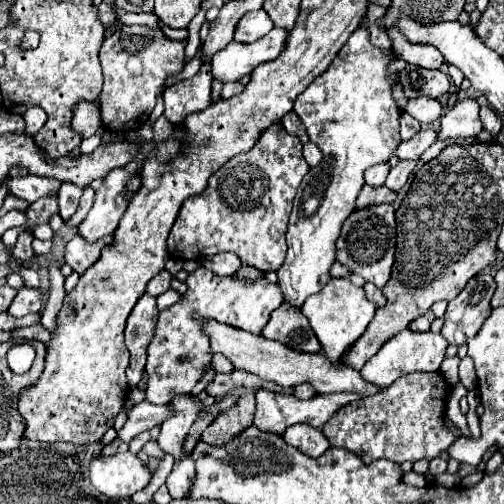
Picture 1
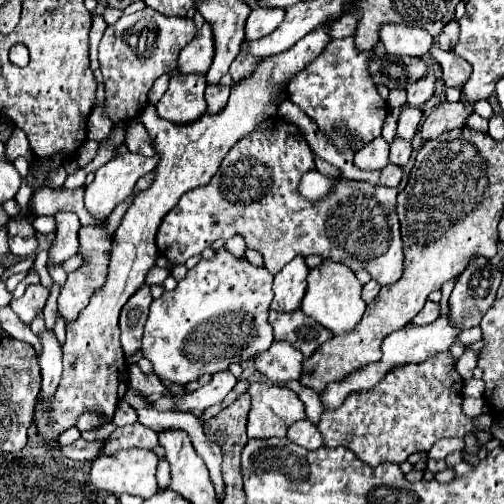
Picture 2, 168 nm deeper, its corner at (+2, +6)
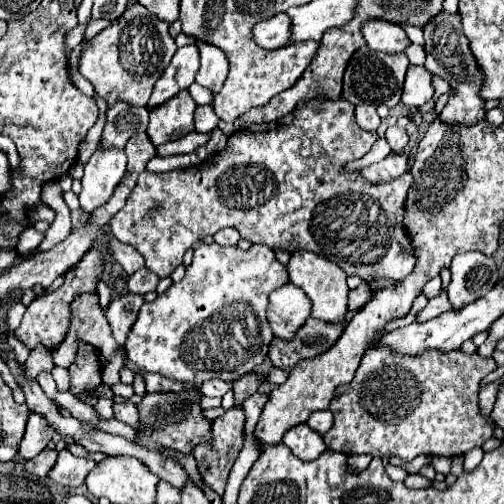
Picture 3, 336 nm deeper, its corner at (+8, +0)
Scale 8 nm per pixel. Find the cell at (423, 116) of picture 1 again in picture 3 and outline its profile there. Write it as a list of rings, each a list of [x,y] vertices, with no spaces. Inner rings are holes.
[[[410,65],[406,71],[402,103],[410,105],[410,107],[422,107],[426,101],[432,99],[432,95],[434,95],[432,73],[426,71],[424,67]]]

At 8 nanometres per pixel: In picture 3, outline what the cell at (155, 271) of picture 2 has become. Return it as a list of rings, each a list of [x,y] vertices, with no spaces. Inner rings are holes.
[[[144,267],[144,269],[136,271],[136,273],[128,279],[128,291],[144,295],[144,293],[148,293],[148,291],[156,291],[158,281],[160,281],[160,277],[158,277],[156,273],[152,273],[150,269]]]

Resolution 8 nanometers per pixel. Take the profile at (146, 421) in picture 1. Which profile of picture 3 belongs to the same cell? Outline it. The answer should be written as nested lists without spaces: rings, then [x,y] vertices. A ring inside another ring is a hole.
[[[210,379],[200,389],[202,389],[202,393],[206,397],[224,397],[232,389],[232,383],[230,381],[222,381],[222,379]]]

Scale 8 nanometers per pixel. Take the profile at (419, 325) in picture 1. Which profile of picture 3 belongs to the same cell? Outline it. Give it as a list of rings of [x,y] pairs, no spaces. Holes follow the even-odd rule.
[[[442,289],[436,297],[432,297],[432,299],[428,301],[428,305],[426,305],[426,307],[420,311],[420,315],[416,317],[416,321],[428,321],[428,319],[434,319],[434,317],[438,317],[438,315],[450,311],[450,309],[452,309],[452,305],[450,305],[450,301],[448,301],[446,289]]]

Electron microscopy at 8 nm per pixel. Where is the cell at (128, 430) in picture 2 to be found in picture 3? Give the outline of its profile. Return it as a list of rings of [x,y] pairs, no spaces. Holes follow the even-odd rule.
[[[62,449],[58,453],[56,465],[50,469],[48,477],[60,485],[68,487],[80,487],[86,479],[86,475],[96,467],[92,459],[86,457],[74,457],[68,449]]]

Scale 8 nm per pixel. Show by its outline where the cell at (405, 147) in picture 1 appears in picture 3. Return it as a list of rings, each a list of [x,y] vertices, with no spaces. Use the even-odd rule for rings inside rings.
[[[440,11],[436,17],[432,17],[424,25],[422,31],[424,31],[424,51],[426,51],[424,67],[432,75],[440,75],[442,79],[446,79],[452,87],[452,97],[446,103],[444,111],[440,113],[440,119],[444,119],[448,123],[466,123],[466,125],[482,121],[486,117],[484,99],[480,97],[480,87],[484,83],[484,75],[470,51],[470,41],[462,31],[460,15]]]

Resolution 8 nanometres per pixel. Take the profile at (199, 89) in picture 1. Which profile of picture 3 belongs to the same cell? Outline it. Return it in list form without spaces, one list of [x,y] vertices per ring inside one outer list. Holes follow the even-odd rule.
[[[182,91],[180,95],[176,95],[176,99],[164,103],[164,107],[150,111],[150,123],[146,129],[150,141],[158,147],[190,133],[194,129],[194,109],[196,101],[188,91]]]

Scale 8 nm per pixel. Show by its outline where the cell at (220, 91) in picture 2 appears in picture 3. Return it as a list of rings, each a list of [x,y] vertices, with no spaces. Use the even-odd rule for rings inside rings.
[[[204,105],[204,107],[196,107],[196,113],[194,113],[194,131],[196,133],[208,133],[216,127],[220,119],[216,117],[212,105]]]

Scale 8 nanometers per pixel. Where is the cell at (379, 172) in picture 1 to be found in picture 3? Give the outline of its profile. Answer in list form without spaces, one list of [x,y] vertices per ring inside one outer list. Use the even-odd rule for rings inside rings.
[[[346,99],[322,101],[297,106],[293,112],[277,120],[268,129],[252,127],[248,133],[238,131],[228,137],[222,151],[210,155],[194,167],[178,167],[168,173],[142,171],[126,205],[112,217],[110,227],[118,241],[136,247],[146,259],[146,267],[158,277],[170,277],[182,263],[186,249],[206,235],[214,235],[224,227],[234,227],[242,239],[262,243],[270,249],[308,249],[342,267],[348,275],[358,275],[364,281],[388,277],[402,281],[416,265],[412,241],[402,223],[404,203],[412,185],[412,175],[404,173],[388,183],[370,183],[360,171],[346,173],[344,165],[364,157],[376,143],[378,133],[366,131],[356,123],[354,105]],[[376,221],[376,227],[370,223]]]

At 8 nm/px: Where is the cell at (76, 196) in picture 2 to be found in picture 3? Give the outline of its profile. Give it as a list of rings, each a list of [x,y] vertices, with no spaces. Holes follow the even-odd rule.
[[[110,237],[110,239],[106,241],[106,247],[108,247],[110,255],[122,265],[122,269],[124,269],[128,275],[132,275],[132,273],[136,273],[138,269],[144,267],[144,257],[142,257],[132,245],[124,245],[124,243],[120,243],[116,237]]]

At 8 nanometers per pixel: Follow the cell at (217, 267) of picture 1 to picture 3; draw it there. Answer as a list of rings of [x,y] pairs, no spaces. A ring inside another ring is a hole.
[[[222,229],[214,235],[214,241],[218,245],[238,245],[240,241],[240,235],[234,231],[234,229]]]

